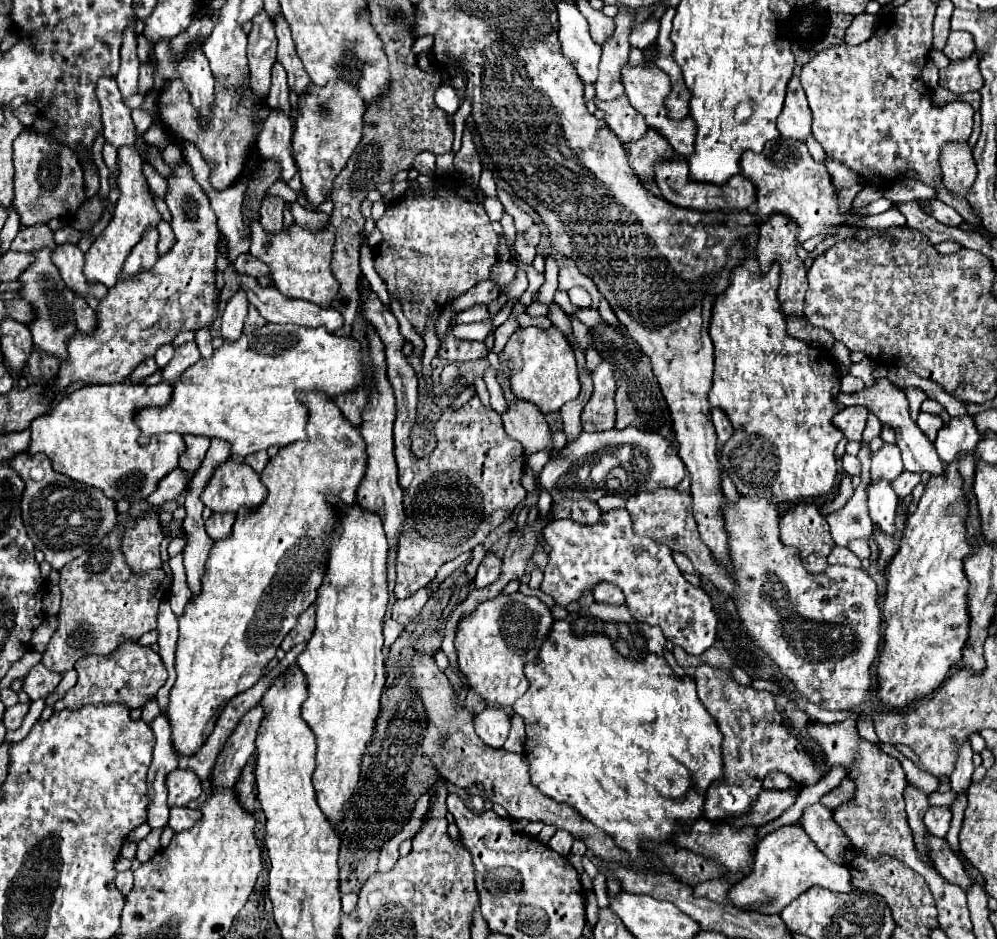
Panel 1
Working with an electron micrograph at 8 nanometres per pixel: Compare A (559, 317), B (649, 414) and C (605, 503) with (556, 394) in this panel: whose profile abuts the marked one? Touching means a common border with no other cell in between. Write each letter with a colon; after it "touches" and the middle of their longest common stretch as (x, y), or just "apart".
A: touches (564, 333)
B: apart
C: apart

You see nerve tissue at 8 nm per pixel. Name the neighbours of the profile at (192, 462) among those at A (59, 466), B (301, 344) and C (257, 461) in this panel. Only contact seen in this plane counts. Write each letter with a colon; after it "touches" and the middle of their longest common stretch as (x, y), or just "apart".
A: touches (183, 451)
B: touches (196, 435)
C: apart

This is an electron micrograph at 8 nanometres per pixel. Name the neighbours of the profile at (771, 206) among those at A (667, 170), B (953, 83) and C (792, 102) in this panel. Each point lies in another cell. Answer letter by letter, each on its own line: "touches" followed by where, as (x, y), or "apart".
A: touches (753, 184)
B: apart
C: touches (792, 138)

